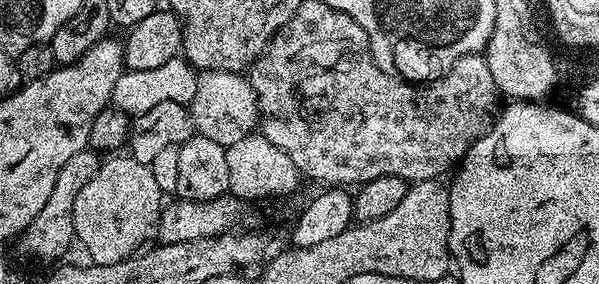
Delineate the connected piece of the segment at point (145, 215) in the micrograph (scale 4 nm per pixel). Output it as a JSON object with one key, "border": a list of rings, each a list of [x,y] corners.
{"border":[[[119,157],[108,158],[111,159],[108,163],[107,160],[100,162],[99,172],[77,194],[76,205],[73,207],[74,238],[79,243],[83,242],[83,247],[91,258],[88,260],[95,265],[113,265],[120,263],[122,259],[132,258],[144,246],[142,243],[156,234],[156,223],[165,206],[165,193],[157,185],[148,164],[139,163],[130,157],[115,158]]]}

